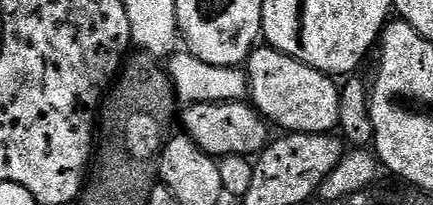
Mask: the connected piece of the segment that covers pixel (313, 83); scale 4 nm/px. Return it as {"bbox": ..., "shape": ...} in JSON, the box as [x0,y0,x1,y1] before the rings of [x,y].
{"bbox":[247,48,341,134],"shape":[[[272,48],[254,49],[249,55],[247,73],[249,75],[249,98],[255,100],[255,109],[262,118],[274,127],[282,126],[282,131],[291,134],[327,134],[341,125],[341,90],[330,75],[319,72],[291,56]]]}

